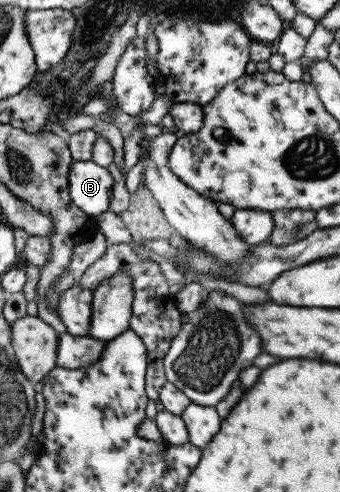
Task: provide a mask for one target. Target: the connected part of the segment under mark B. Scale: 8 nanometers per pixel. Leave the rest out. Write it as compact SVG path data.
M91 160L72 161L68 171L70 202L86 215L95 218L108 211L114 180L106 168Z

